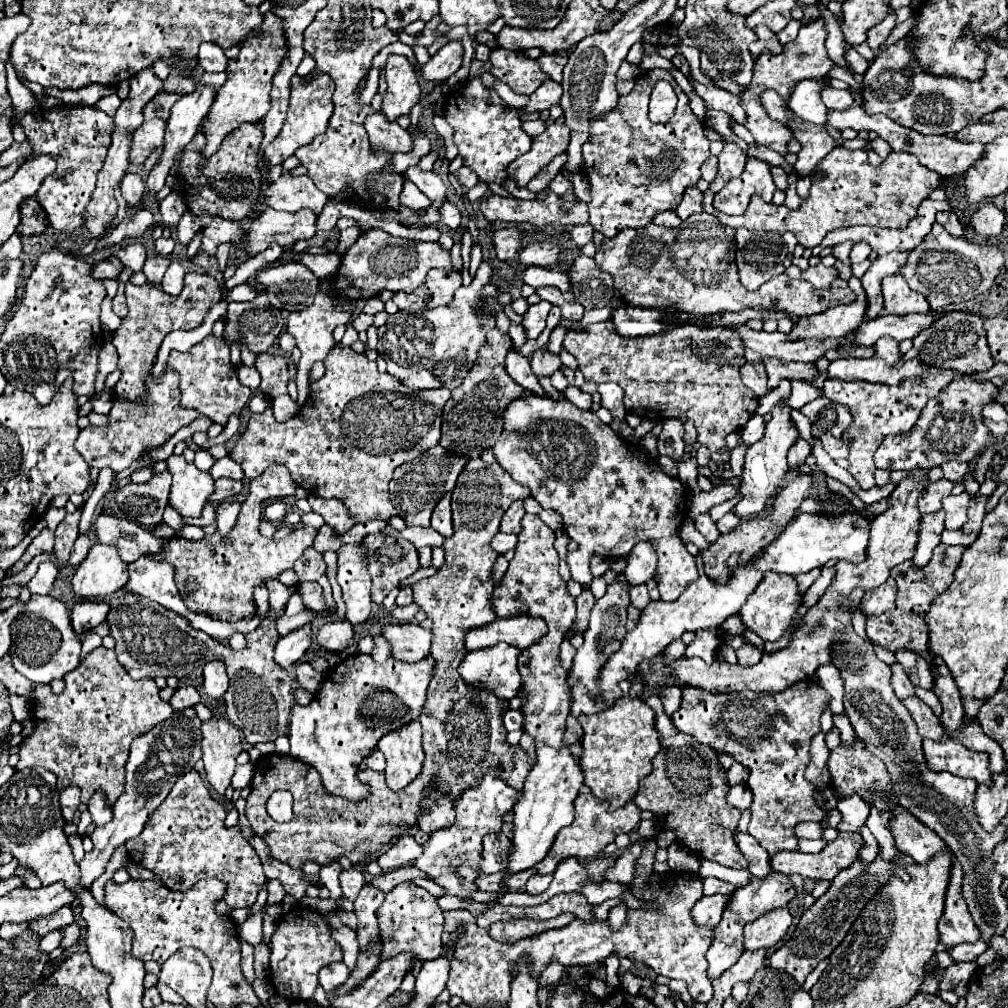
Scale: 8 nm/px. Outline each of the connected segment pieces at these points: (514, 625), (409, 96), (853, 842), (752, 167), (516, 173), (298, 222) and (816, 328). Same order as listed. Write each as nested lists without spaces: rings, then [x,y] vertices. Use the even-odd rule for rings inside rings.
[[[521,616],[521,620],[495,620],[491,624],[471,628],[465,634],[465,652],[499,642],[507,642],[515,648],[527,648],[533,640],[541,638],[541,632],[545,632],[545,622],[533,620],[531,616]]]
[[[389,56],[387,64],[387,94],[383,98],[383,112],[389,120],[397,120],[401,114],[419,102],[421,88],[417,82],[417,68],[407,56]]]
[[[839,832],[839,836],[829,842],[819,854],[803,854],[797,850],[777,852],[769,858],[771,870],[785,872],[787,876],[799,874],[813,880],[833,880],[839,870],[851,866],[859,856],[863,840],[859,832]]]
[[[747,158],[745,170],[739,180],[729,180],[723,190],[719,190],[713,198],[713,206],[723,214],[743,214],[749,198],[753,194],[761,196],[765,202],[771,202],[775,192],[775,184],[769,172],[767,162],[757,158]]]
[[[551,124],[543,134],[533,138],[531,150],[513,160],[507,168],[505,182],[513,180],[517,186],[527,186],[527,182],[545,168],[555,156],[563,154],[569,144],[569,128],[563,124]]]
[[[265,208],[247,230],[249,232],[249,240],[245,240],[247,254],[255,256],[273,242],[289,246],[297,240],[309,240],[317,232],[315,224],[317,214],[309,208],[303,208],[299,212],[277,212],[273,208]]]
[[[853,276],[849,280],[849,286],[857,294],[855,302],[851,302],[847,306],[829,308],[821,314],[805,316],[805,320],[801,320],[801,324],[795,324],[795,328],[791,330],[789,336],[793,336],[793,338],[821,338],[821,336],[839,338],[839,336],[849,334],[851,330],[859,328],[861,322],[865,320],[865,312],[867,312],[869,304],[867,304],[867,296],[865,296],[865,290],[863,290],[859,278]]]

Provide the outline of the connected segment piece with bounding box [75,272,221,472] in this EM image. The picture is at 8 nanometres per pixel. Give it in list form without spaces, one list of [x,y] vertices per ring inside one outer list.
[[[191,272],[185,276],[185,286],[183,286],[179,296],[169,296],[159,286],[153,286],[153,284],[141,284],[141,286],[127,284],[125,298],[127,298],[129,314],[121,320],[119,330],[113,332],[113,346],[119,352],[117,368],[121,370],[121,380],[113,388],[113,408],[109,412],[109,424],[83,428],[77,436],[77,442],[75,442],[77,452],[85,458],[85,462],[91,468],[111,468],[113,472],[127,470],[135,460],[147,456],[149,450],[163,446],[177,430],[189,426],[199,416],[199,412],[195,408],[183,408],[179,404],[179,376],[177,376],[177,372],[171,366],[165,366],[165,372],[161,376],[153,376],[151,368],[153,368],[153,362],[157,358],[159,346],[169,332],[193,330],[193,328],[203,324],[203,318],[207,316],[211,306],[221,300],[221,286],[209,274]]]

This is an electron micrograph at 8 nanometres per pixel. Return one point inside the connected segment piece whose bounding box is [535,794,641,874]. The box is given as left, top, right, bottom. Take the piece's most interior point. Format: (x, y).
(594, 827)

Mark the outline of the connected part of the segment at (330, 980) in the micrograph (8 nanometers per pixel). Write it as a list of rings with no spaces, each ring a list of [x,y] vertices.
[[[333,962],[329,966],[325,966],[321,972],[319,972],[319,982],[321,986],[325,988],[325,992],[333,992],[337,990],[341,984],[345,984],[351,976],[351,970],[343,964],[343,962]]]

